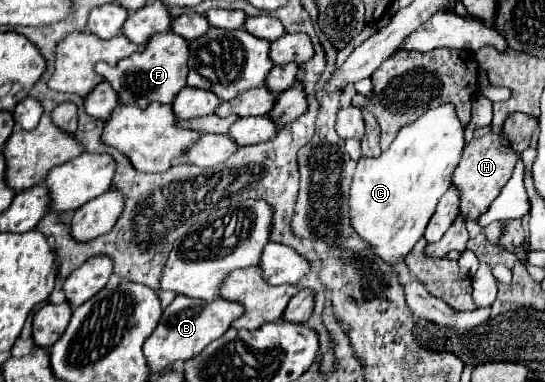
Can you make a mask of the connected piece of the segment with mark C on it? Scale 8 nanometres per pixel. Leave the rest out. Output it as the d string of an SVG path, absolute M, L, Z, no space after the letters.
M447 102L439 108L427 110L423 116L399 130L387 152L377 158L361 158L357 162L349 200L351 226L377 252L377 256L381 256L397 270L411 312L417 318L453 328L457 334L467 334L483 324L489 318L491 306L473 312L453 312L449 304L437 300L437 296L431 296L423 284L419 284L419 280L409 274L405 254L411 252L415 242L423 236L429 216L435 212L439 198L449 190L451 176L459 164L459 156L463 156L463 148L465 128L457 118L455 106Z

